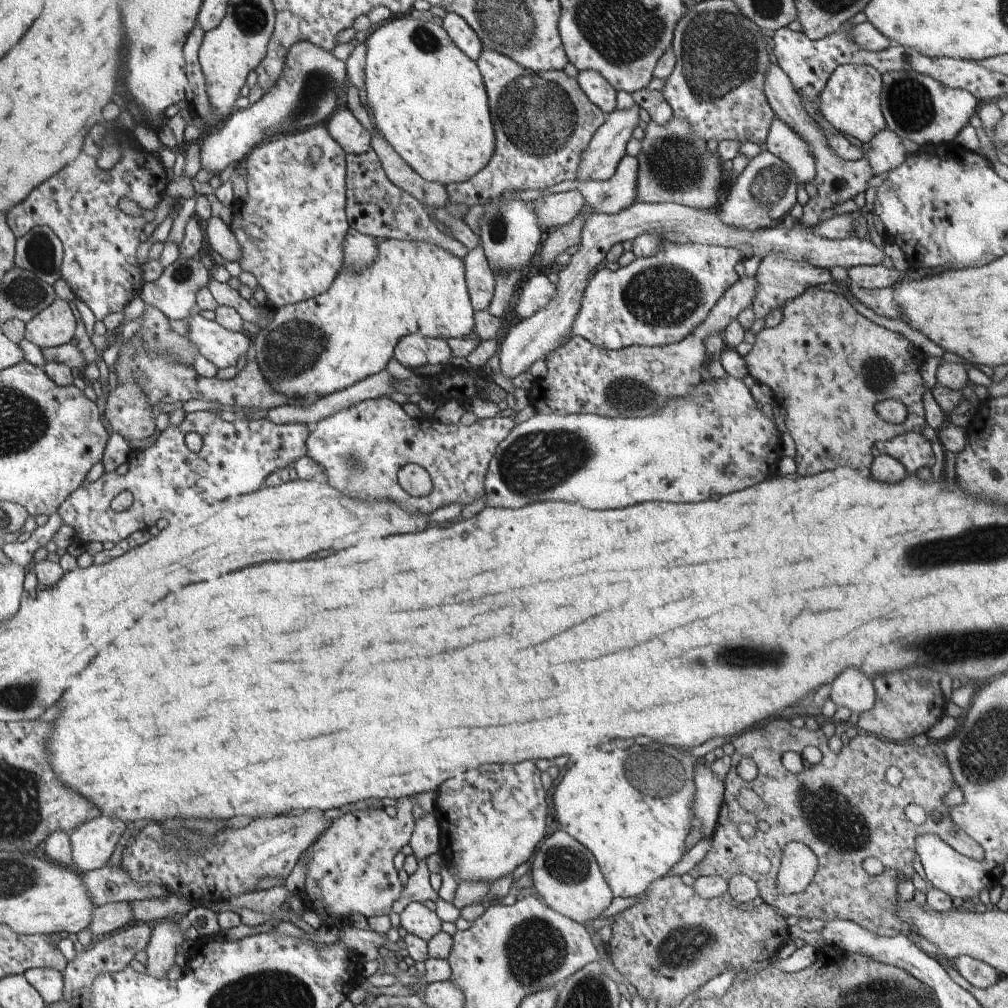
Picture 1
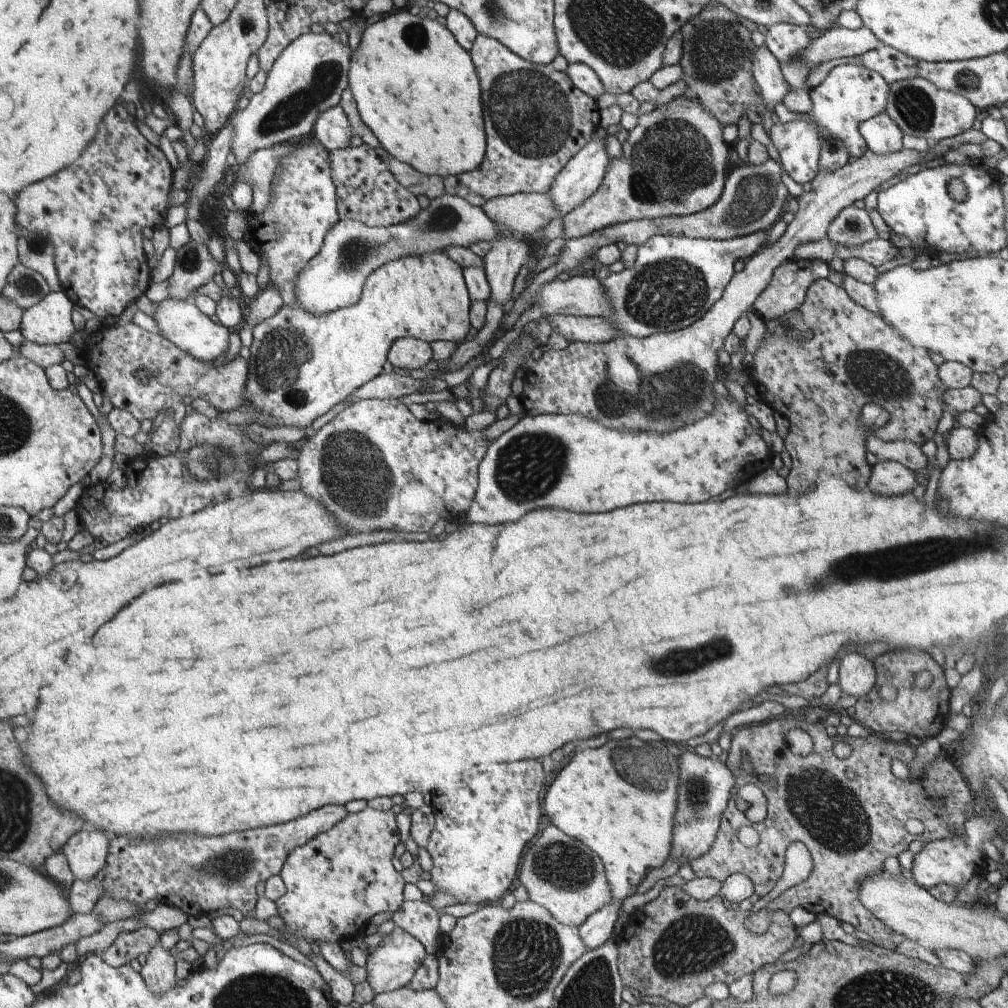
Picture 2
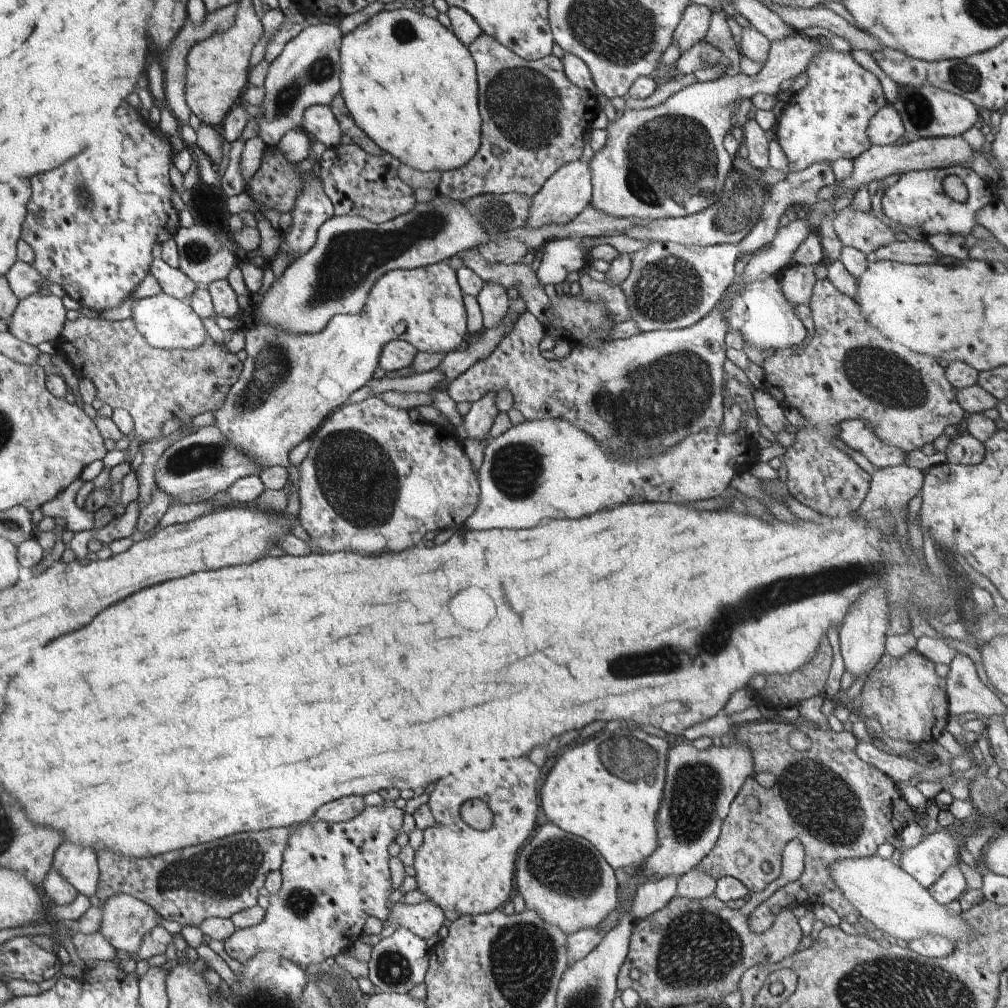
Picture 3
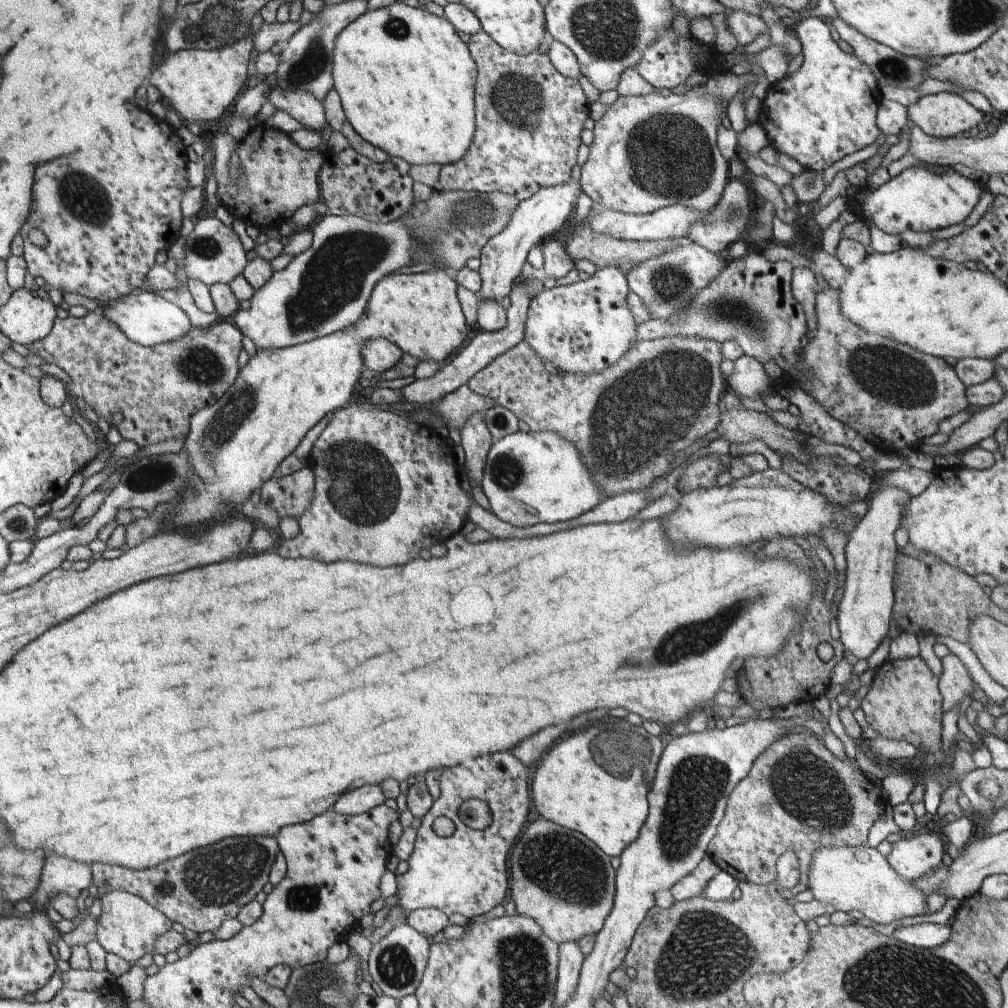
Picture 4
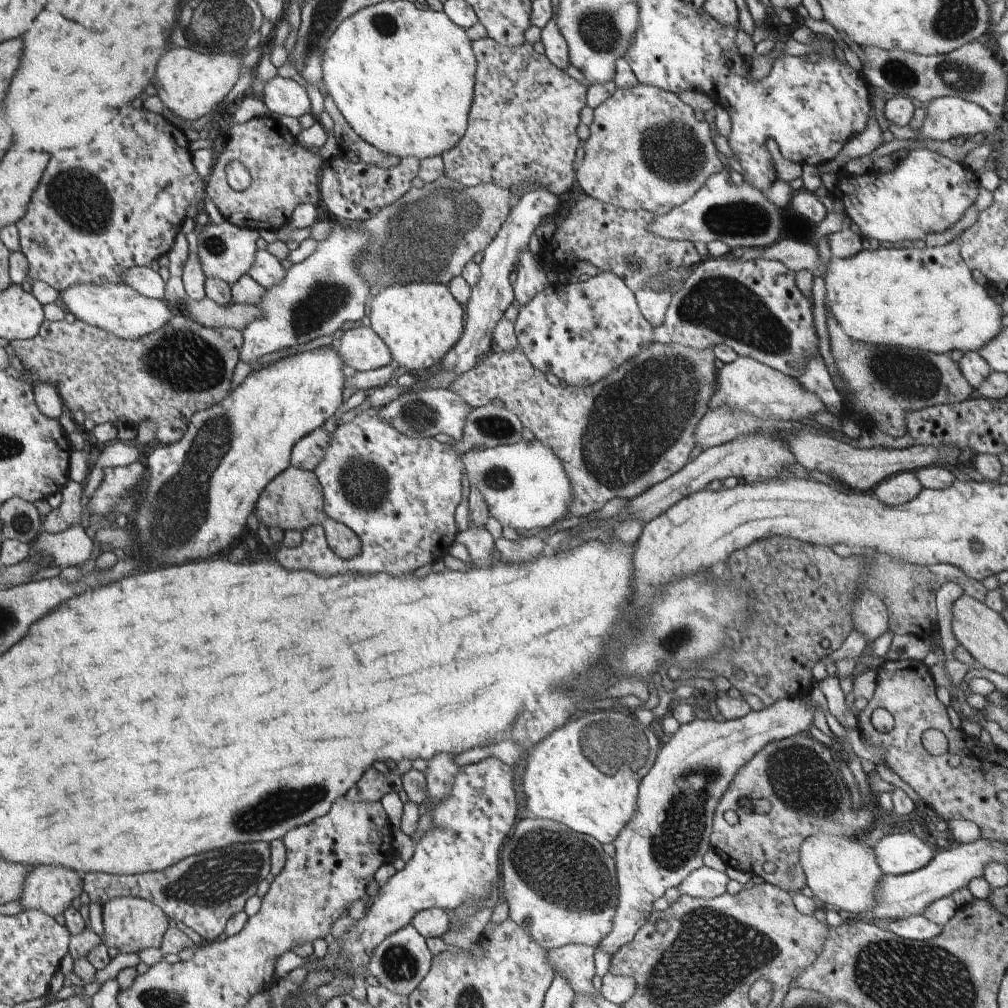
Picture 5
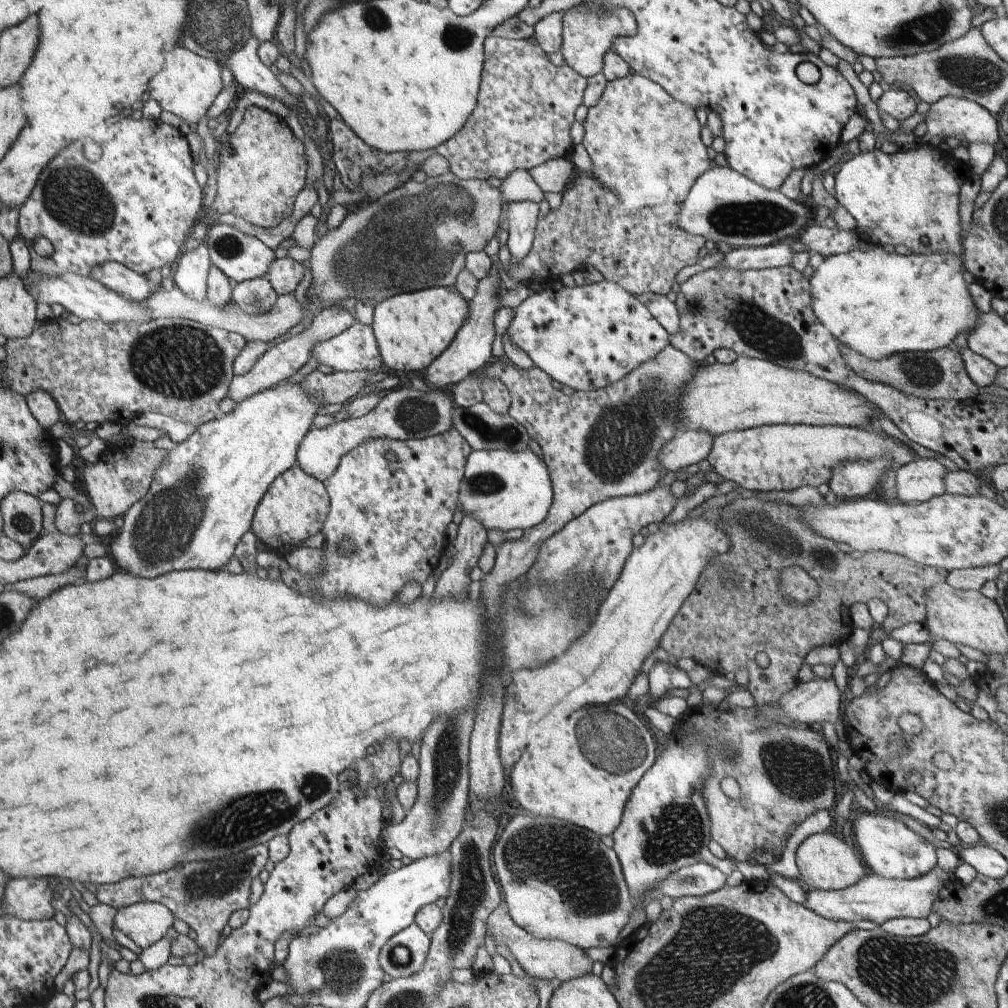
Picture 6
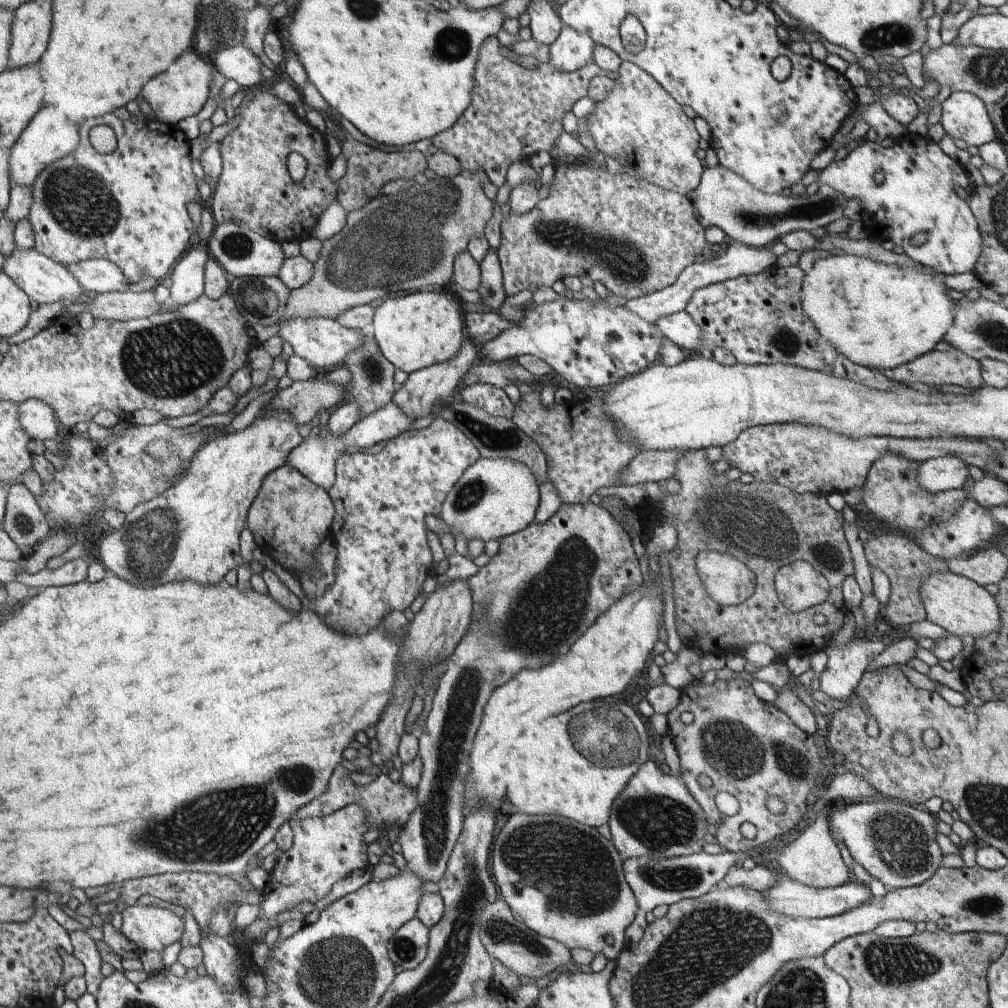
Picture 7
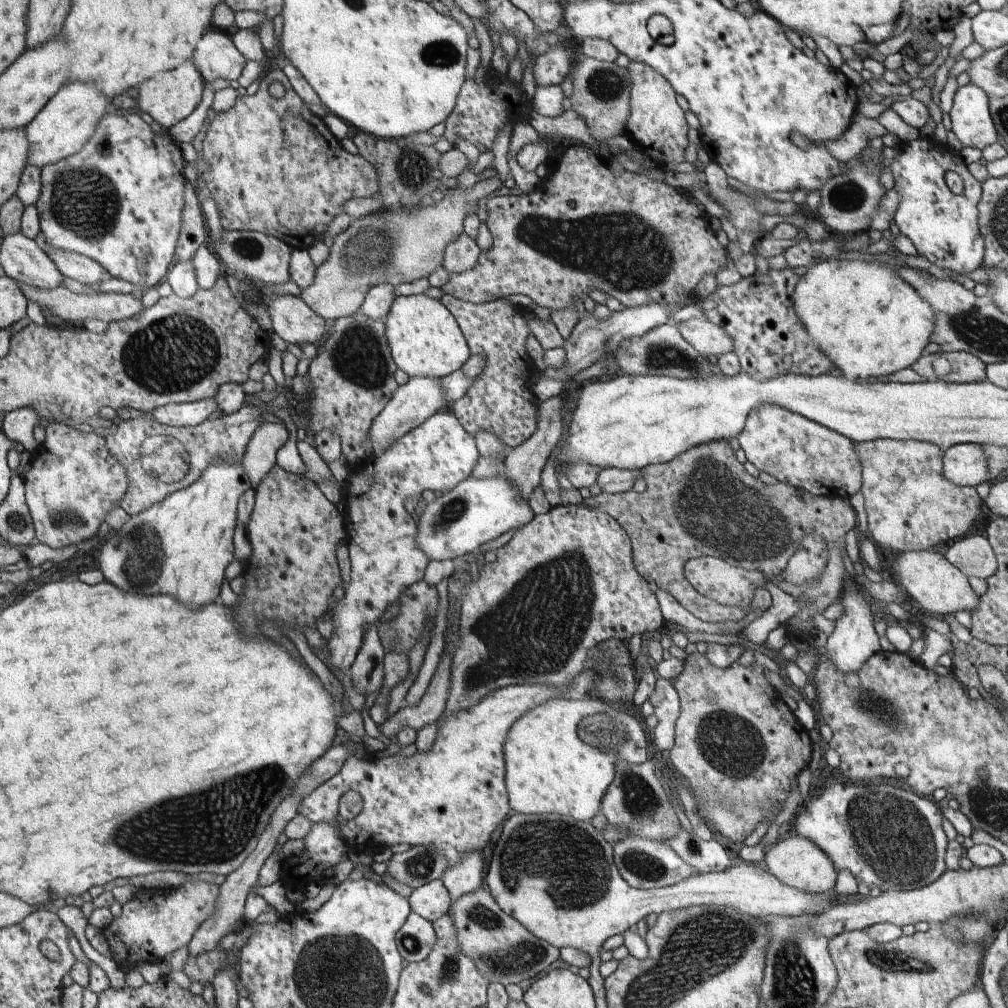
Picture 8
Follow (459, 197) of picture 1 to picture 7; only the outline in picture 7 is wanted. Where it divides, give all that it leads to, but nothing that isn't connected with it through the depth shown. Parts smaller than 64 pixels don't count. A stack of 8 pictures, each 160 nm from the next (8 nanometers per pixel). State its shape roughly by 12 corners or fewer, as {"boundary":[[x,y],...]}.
{"boundary":[[496,35],[473,102],[431,141],[497,188],[550,154],[562,118],[606,72],[527,69]]}

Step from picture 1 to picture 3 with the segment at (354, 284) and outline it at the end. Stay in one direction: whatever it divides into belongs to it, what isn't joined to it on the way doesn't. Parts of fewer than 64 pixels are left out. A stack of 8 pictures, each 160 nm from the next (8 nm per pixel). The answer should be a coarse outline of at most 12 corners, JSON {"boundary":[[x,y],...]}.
{"boundary":[[447,261],[381,276],[319,333],[256,324],[215,425],[260,467],[346,404],[400,339],[466,336]]}

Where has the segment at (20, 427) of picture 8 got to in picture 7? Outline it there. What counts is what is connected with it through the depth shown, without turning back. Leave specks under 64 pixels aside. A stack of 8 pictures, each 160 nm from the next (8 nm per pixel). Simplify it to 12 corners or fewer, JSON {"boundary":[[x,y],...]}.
{"boundary":[[32,398],[19,406],[31,440],[58,440],[56,414]]}

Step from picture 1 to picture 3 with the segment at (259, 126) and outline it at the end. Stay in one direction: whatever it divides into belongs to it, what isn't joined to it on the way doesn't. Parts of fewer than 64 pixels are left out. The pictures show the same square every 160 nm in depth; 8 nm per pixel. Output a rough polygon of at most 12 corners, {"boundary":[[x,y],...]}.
{"boundary":[[340,24],[307,25],[269,66],[256,119],[276,148],[341,76]]}

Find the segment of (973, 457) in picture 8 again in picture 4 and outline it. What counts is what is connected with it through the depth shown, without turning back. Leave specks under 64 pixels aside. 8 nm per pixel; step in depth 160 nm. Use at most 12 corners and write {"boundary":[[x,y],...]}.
{"boundary":[[878,487],[851,530],[840,640],[870,658],[888,636],[902,508]]}

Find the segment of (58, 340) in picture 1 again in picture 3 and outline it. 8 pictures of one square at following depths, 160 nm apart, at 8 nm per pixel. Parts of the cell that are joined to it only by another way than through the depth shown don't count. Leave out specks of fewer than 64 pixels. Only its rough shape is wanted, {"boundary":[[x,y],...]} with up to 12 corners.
{"boundary":[[55,295],[19,299],[6,324],[36,347],[54,343],[66,310]]}

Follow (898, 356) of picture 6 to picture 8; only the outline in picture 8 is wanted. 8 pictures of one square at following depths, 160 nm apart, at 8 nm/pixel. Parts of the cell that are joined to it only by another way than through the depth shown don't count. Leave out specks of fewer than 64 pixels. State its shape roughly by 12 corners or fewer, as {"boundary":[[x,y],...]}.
{"boundary":[[966,352],[925,353],[911,370],[929,381],[976,383],[986,365]]}

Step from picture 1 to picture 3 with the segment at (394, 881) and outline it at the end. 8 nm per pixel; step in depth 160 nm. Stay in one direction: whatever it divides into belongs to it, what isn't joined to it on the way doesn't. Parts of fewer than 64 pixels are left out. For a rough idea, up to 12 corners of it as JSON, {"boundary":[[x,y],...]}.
{"boundary":[[402,807],[297,825],[259,925],[223,941],[306,970],[386,922]]}

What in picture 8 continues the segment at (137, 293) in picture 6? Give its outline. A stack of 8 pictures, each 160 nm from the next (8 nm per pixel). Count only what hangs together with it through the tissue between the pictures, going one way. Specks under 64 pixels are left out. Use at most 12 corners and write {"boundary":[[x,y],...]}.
{"boundary":[[44,246],[65,278],[98,286],[106,268],[86,256]]}

